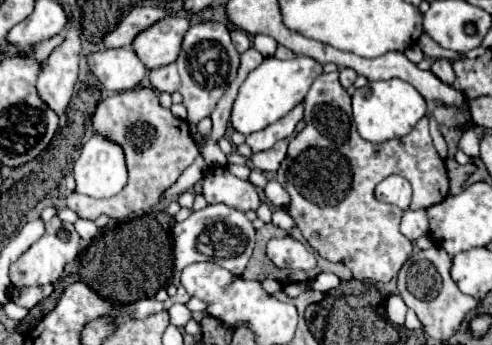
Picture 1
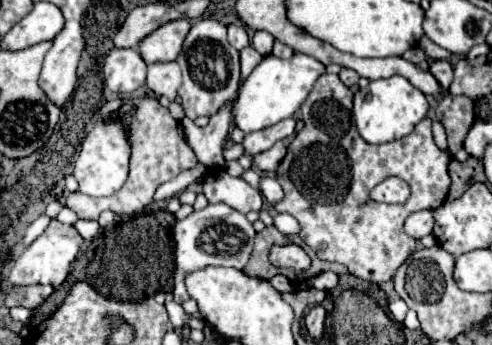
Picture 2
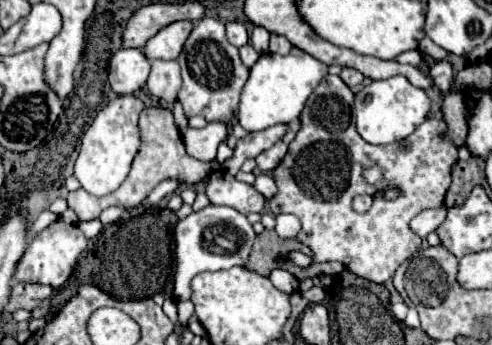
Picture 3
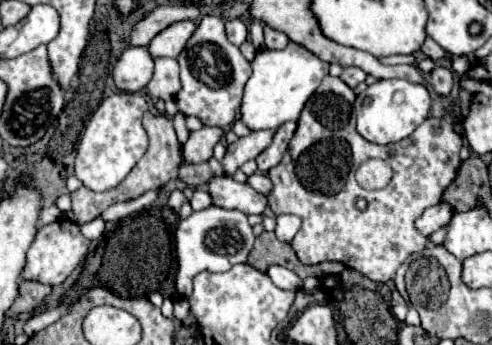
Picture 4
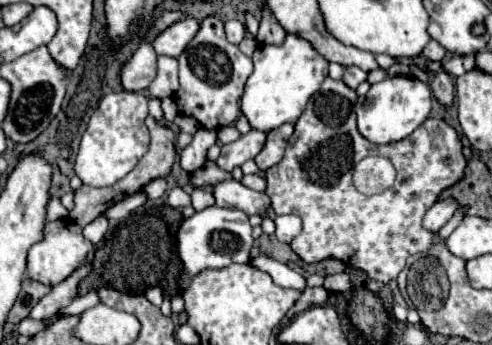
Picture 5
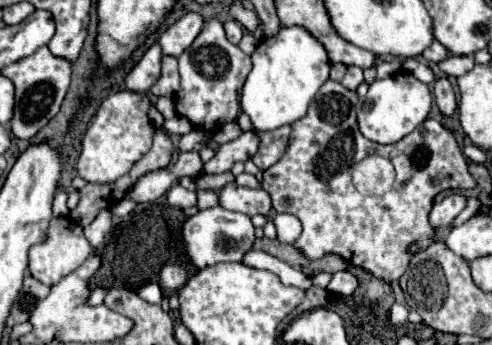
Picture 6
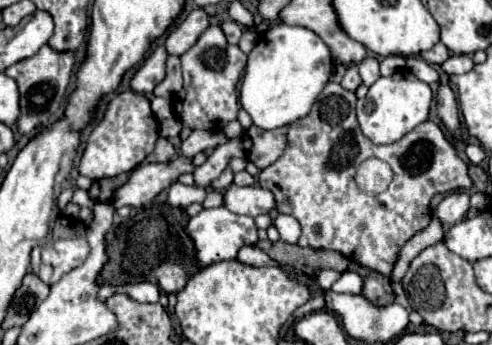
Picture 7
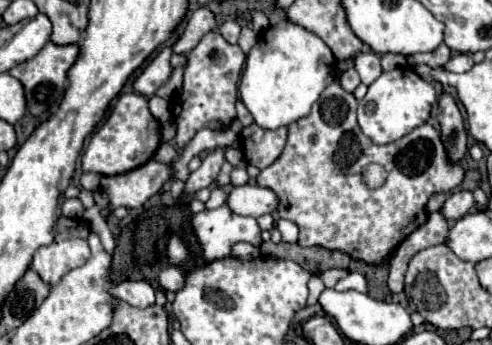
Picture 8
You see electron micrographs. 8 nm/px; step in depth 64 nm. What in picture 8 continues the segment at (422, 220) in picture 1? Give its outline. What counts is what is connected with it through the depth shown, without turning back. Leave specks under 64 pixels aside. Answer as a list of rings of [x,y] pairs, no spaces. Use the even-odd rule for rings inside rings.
[[[456,192],[452,194],[444,206],[440,208],[442,216],[448,220],[448,222],[456,222],[460,220],[462,216],[466,216],[470,210],[474,208],[474,198],[472,198],[472,192]]]

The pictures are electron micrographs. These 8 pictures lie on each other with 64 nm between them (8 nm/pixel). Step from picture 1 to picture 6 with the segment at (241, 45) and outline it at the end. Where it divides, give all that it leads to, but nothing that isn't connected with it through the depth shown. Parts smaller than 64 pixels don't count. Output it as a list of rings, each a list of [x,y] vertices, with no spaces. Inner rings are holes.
[[[236,20],[226,22],[226,24],[224,24],[224,30],[226,30],[226,36],[228,36],[228,40],[230,40],[232,44],[238,44],[240,38],[242,38],[242,34],[244,34],[240,22],[236,22]]]

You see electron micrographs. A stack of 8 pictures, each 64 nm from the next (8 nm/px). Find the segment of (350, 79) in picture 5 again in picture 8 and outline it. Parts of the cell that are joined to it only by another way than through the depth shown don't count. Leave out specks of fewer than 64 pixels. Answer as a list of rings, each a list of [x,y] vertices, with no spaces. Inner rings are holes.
[[[350,68],[350,70],[346,70],[344,74],[342,74],[342,78],[340,78],[340,86],[346,90],[346,92],[354,92],[354,88],[360,84],[360,76],[358,76],[358,72],[354,70],[354,68]]]

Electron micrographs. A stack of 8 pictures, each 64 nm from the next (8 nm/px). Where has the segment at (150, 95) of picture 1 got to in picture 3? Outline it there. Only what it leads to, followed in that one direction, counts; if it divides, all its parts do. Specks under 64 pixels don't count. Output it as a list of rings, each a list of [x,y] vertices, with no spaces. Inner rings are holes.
[[[152,106],[152,108],[144,108],[140,112],[140,120],[138,120],[138,128],[140,128],[140,150],[132,162],[132,170],[128,174],[128,178],[124,180],[124,184],[108,194],[108,196],[92,196],[88,192],[84,192],[82,188],[76,190],[76,192],[70,192],[68,194],[68,206],[76,212],[78,220],[94,220],[100,216],[102,210],[110,208],[110,206],[118,206],[118,208],[126,208],[126,210],[132,210],[136,206],[140,206],[148,194],[162,182],[162,180],[168,180],[168,178],[178,178],[186,184],[196,184],[200,180],[204,180],[208,176],[208,172],[214,170],[212,164],[208,162],[200,162],[196,158],[192,158],[186,148],[184,148],[184,142],[182,142],[182,136],[180,136],[180,130],[178,126],[174,124],[174,116],[168,108],[158,108],[158,106]]]

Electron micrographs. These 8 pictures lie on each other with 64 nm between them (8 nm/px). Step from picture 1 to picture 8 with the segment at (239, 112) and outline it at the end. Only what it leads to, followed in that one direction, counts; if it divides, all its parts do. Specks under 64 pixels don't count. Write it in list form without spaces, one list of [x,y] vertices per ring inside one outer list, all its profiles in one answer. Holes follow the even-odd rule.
[[[282,20],[270,26],[248,52],[246,68],[240,80],[240,100],[250,110],[260,128],[276,130],[308,116],[320,92],[334,80],[336,60],[330,48],[314,32]]]

